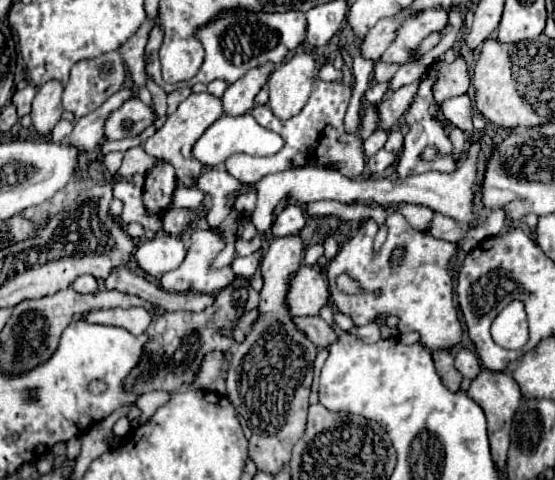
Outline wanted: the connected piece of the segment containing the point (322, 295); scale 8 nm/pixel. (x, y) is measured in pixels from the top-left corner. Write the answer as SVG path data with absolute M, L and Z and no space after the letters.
M301 265L289 285L289 309L297 317L315 317L327 305L329 287L323 275L309 265Z

